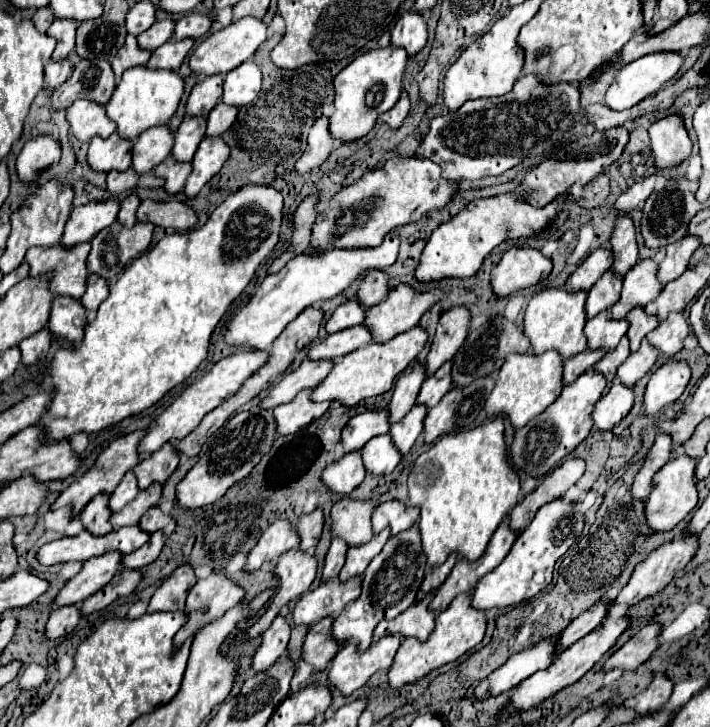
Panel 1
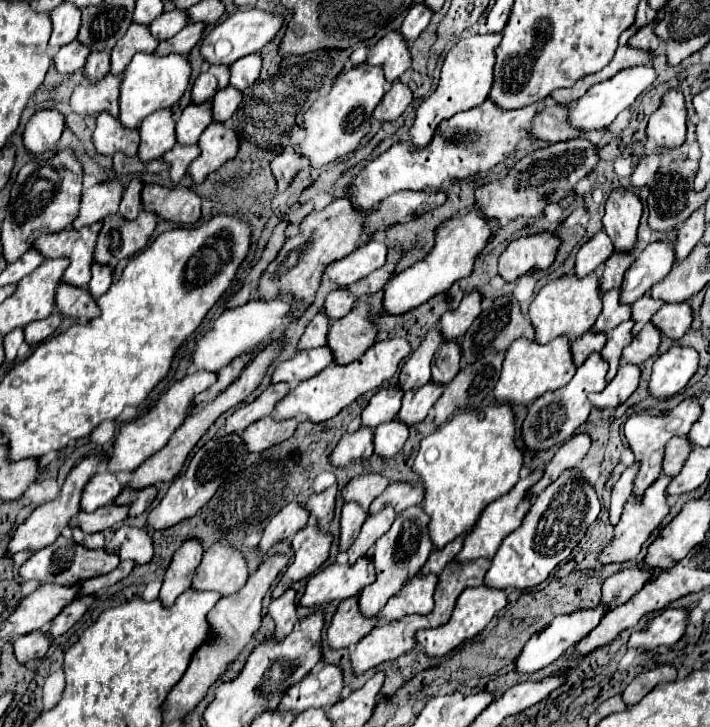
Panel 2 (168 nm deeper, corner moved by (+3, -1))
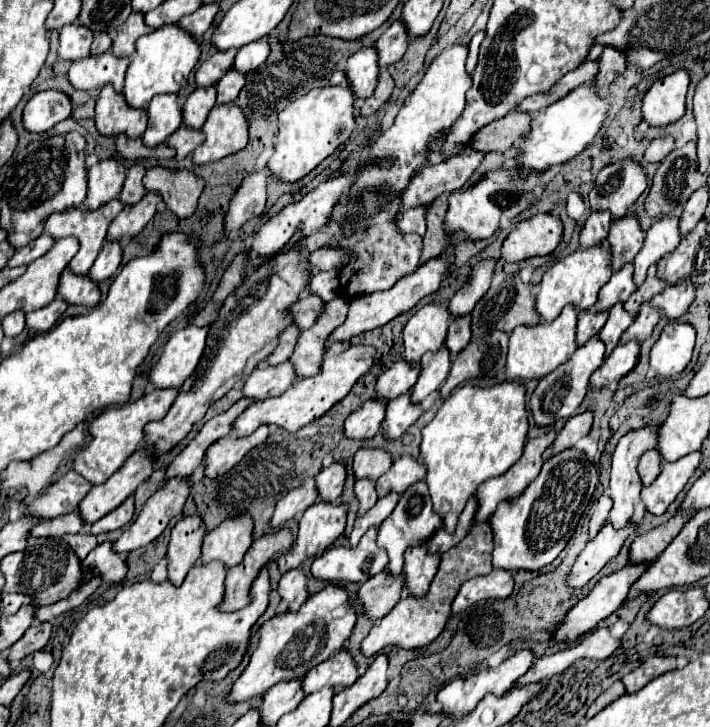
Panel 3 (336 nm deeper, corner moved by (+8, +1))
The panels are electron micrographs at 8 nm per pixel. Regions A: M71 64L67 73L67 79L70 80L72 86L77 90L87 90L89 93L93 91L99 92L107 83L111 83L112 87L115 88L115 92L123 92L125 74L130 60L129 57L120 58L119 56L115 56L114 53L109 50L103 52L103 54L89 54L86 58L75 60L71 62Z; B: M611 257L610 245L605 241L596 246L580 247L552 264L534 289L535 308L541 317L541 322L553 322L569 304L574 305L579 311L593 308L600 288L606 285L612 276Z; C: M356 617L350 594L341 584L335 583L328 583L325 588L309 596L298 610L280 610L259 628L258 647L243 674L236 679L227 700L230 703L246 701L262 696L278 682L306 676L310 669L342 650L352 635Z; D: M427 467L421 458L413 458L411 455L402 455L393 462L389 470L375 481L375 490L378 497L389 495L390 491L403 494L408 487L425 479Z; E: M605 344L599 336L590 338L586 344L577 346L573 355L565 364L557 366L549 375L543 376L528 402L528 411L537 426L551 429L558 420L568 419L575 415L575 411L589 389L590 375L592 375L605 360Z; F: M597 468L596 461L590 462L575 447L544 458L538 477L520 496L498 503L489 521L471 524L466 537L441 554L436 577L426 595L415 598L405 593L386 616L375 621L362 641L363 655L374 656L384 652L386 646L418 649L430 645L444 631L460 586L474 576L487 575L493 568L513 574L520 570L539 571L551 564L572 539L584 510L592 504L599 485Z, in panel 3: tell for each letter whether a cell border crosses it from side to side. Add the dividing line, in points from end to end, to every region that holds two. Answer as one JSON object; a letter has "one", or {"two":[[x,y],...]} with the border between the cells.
{"A":"one","B":"one","C":"one","D":"one","E":"one","F":{"two":[[489,521],[493,541],[491,560],[493,567]]}}

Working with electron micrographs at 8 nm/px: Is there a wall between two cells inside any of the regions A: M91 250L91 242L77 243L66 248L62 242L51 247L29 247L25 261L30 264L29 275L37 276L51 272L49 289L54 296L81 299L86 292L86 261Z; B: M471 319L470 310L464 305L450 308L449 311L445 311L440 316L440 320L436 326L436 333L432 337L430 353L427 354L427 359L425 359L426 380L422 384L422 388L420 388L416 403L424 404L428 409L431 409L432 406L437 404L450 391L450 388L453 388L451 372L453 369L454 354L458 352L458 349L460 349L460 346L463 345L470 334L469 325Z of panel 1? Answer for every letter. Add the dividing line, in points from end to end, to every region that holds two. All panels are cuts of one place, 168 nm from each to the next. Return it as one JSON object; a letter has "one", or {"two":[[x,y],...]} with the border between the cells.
{"A":"one","B":{"two":[[452,360],[444,362],[433,372],[427,374]]}}

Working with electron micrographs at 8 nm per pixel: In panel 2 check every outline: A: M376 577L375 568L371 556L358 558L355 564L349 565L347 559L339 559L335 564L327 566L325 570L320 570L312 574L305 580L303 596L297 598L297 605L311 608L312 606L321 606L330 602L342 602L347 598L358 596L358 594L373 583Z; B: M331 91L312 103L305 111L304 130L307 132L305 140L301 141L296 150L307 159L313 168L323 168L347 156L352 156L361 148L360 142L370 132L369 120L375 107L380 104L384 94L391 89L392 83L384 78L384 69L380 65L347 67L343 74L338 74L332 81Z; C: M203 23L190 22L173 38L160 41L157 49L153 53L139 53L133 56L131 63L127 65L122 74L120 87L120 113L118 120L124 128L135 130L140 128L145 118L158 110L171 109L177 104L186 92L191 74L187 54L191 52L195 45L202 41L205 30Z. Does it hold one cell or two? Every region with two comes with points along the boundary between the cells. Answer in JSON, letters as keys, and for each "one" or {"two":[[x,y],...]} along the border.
{"A":"one","B":"one","C":{"two":[[151,53],[160,56],[169,53],[179,53],[185,56]]}}

